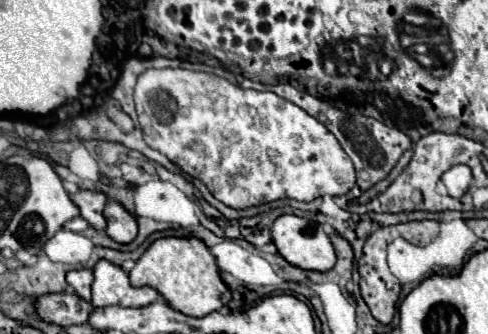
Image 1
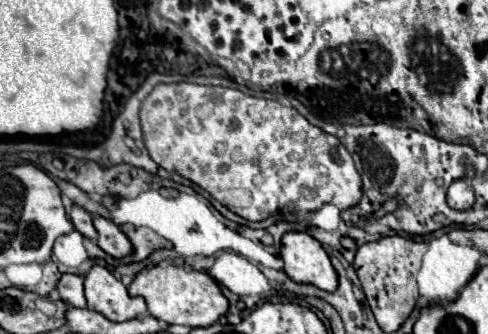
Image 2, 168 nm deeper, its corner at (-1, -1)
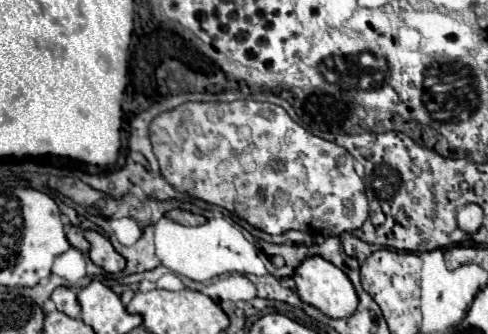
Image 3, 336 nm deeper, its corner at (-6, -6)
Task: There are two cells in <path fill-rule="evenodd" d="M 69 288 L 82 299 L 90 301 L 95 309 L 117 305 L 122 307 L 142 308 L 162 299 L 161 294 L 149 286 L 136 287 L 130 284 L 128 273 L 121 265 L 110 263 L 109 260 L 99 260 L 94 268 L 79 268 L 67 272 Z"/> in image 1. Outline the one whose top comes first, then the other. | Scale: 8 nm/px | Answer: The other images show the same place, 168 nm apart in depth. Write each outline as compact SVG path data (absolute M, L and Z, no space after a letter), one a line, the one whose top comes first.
M99 260L94 268L94 280L92 285L91 304L95 309L106 308L107 306L117 305L122 307L142 308L162 299L161 294L149 286L136 287L130 284L128 273L123 270L121 265L110 263L109 260Z
M79 268L67 272L69 288L82 299L91 301L94 273L89 268Z

